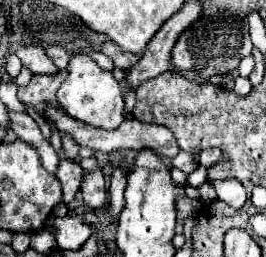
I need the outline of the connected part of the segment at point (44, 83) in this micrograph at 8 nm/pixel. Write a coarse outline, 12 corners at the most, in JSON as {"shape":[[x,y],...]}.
{"shape":[[37,74],[19,88],[19,100],[45,116],[45,106],[59,106],[55,86],[69,76]]}

